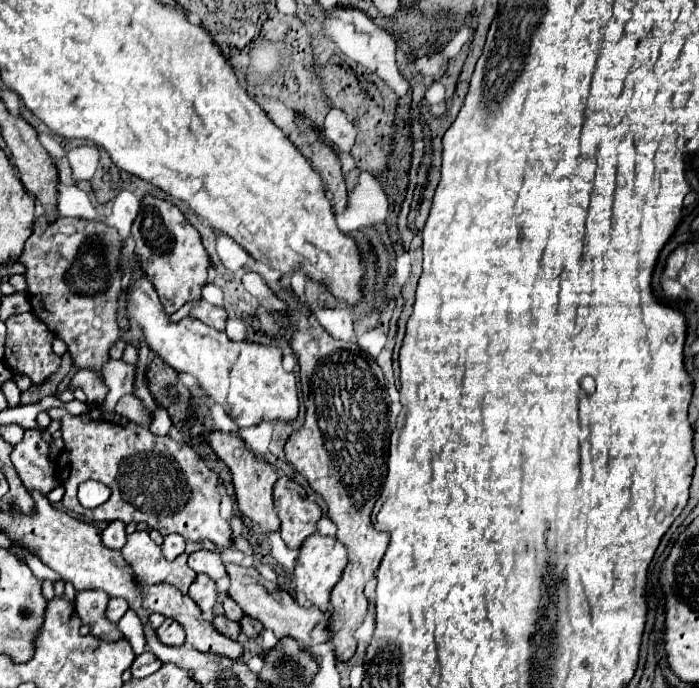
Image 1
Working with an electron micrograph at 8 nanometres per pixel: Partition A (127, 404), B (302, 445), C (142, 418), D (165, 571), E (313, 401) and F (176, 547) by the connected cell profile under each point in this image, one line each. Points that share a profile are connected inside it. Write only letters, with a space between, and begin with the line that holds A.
A C
B E
D
F

